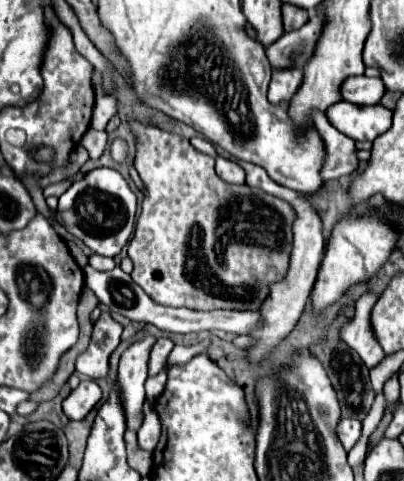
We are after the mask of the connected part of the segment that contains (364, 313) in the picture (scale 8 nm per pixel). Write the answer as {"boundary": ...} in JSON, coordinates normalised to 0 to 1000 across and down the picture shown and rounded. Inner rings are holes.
{"boundary":[[[926,607],[891,615],[881,628],[876,665],[842,682],[847,707],[891,736],[891,744],[901,748],[901,757],[911,765],[926,765],[950,744],[950,728],[936,715],[926,686],[921,686],[921,674],[916,674],[916,649],[921,649],[921,636],[931,632],[936,620],[941,620],[941,611],[926,611]]]}

